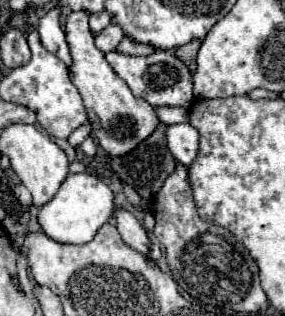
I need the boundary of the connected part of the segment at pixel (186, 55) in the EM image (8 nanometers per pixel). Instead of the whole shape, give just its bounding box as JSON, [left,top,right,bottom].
[176,40,200,72]

